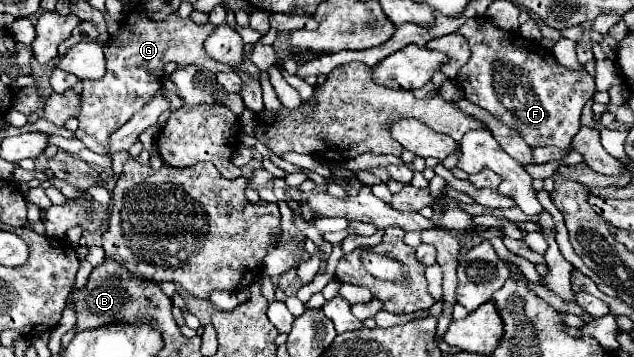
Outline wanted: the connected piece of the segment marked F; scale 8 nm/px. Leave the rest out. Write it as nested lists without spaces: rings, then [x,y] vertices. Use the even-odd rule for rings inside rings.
[[[471,18],[467,20],[457,34],[465,36],[471,48],[469,62],[459,68],[455,82],[461,86],[467,100],[475,102],[477,106],[489,110],[493,116],[497,116],[503,124],[509,128],[515,128],[521,138],[531,146],[557,146],[559,150],[569,150],[573,136],[581,128],[581,110],[583,104],[595,94],[595,80],[585,70],[567,70],[563,68],[551,50],[543,48],[541,44],[525,40],[517,32],[503,32],[497,28],[489,18]]]

